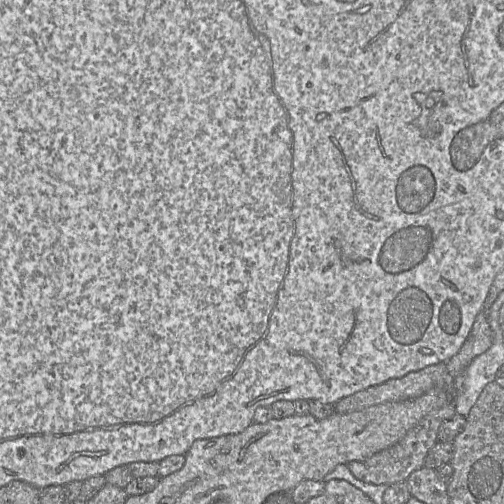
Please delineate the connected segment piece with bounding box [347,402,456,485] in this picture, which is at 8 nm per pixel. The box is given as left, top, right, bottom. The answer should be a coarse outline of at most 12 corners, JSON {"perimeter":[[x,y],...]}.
{"perimeter":[[454,403],[425,416],[398,443],[347,463],[369,484],[406,481],[424,466]]}

